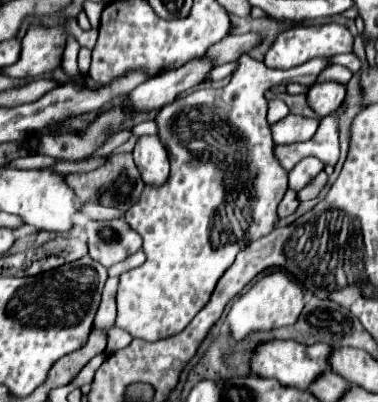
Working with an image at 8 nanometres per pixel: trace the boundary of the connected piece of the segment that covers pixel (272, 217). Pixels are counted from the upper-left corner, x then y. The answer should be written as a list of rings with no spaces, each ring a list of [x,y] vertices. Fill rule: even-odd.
[[[242,55],[242,57],[238,59],[238,63],[240,63],[240,65],[238,65],[238,69],[234,71],[234,75],[232,75],[230,83],[228,83],[226,87],[222,87],[222,89],[196,89],[194,93],[190,93],[190,95],[186,95],[186,97],[178,97],[174,103],[162,107],[160,113],[158,113],[158,117],[156,117],[156,123],[158,123],[158,129],[160,129],[158,135],[160,135],[164,147],[168,149],[170,175],[168,175],[168,179],[166,179],[166,183],[162,183],[162,185],[158,185],[158,187],[156,187],[156,185],[144,185],[144,189],[142,189],[138,201],[126,211],[126,221],[130,223],[130,227],[132,227],[134,231],[140,233],[140,237],[142,237],[142,241],[144,241],[144,243],[142,243],[142,249],[144,249],[144,253],[146,253],[144,265],[140,265],[140,267],[136,267],[136,269],[124,273],[124,275],[120,277],[120,287],[118,287],[118,317],[116,317],[116,327],[124,329],[124,331],[130,333],[132,337],[138,337],[138,339],[144,339],[144,341],[160,341],[160,339],[166,339],[166,337],[176,335],[178,331],[182,331],[182,329],[192,321],[192,317],[208,303],[208,299],[210,299],[210,295],[212,295],[212,291],[214,291],[218,279],[220,279],[222,273],[234,263],[234,259],[236,259],[238,251],[242,249],[242,245],[246,245],[246,243],[250,243],[250,241],[254,241],[254,239],[260,239],[260,237],[268,235],[268,233],[276,227],[276,223],[278,223],[278,213],[276,213],[276,209],[278,209],[278,203],[282,201],[282,197],[284,197],[284,193],[286,193],[286,189],[288,189],[288,173],[282,169],[282,165],[280,165],[278,159],[274,157],[274,143],[272,143],[272,137],[270,137],[270,125],[268,125],[268,121],[266,121],[268,103],[266,103],[264,93],[266,93],[270,87],[274,87],[274,85],[288,85],[290,81],[292,81],[292,83],[300,83],[300,85],[306,85],[306,87],[314,85],[316,79],[318,79],[318,75],[320,75],[326,67],[330,67],[330,59],[328,59],[328,57],[326,57],[326,59],[324,59],[324,57],[310,59],[306,65],[294,67],[294,69],[290,69],[290,71],[268,69],[264,63],[260,63],[260,61],[256,61],[256,59],[248,57],[248,55]],[[232,223],[238,223],[238,225],[244,223],[246,227],[242,227],[242,231],[240,231],[240,229],[234,229]],[[218,235],[228,235],[228,241],[222,243],[222,245],[216,243]]]

